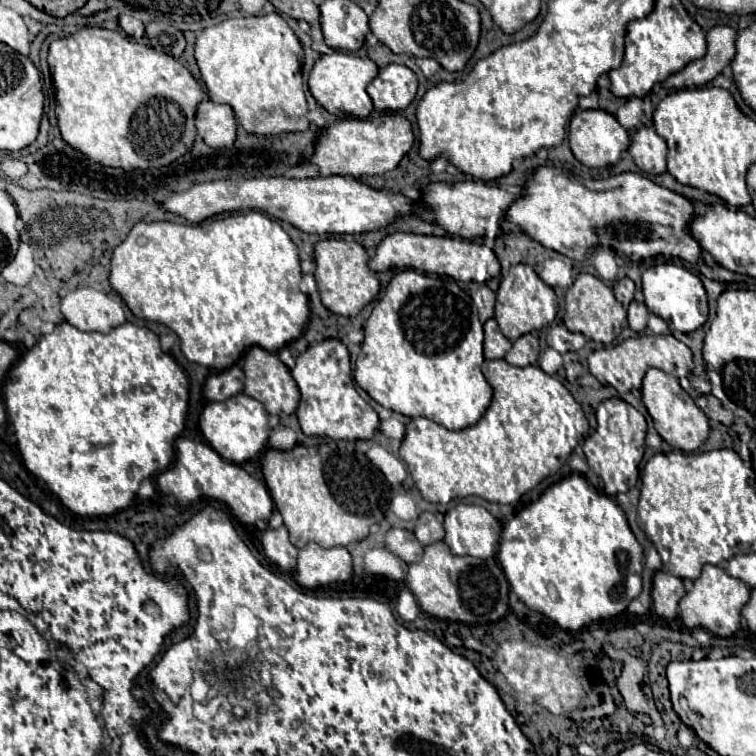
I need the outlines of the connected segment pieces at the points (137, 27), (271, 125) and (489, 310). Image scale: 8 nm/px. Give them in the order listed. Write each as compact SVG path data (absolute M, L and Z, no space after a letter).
M121 14L119 16L119 26L123 28L123 32L133 38L133 40L141 40L145 36L145 26L141 20L129 16L129 14Z
M277 12L267 16L227 18L205 28L195 42L195 60L209 98L217 104L229 104L239 124L257 136L309 128L301 58L303 48L297 36Z
M479 286L477 292L473 294L473 300L477 304L481 322L487 322L489 318L493 318L493 310L495 310L495 292L493 290L489 290L487 286Z

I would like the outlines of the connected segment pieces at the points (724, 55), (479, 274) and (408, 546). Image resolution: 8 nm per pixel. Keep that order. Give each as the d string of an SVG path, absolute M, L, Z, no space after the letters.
M713 26L707 32L707 54L667 78L667 88L697 88L711 82L735 56L737 32L731 26Z
M395 232L385 236L377 246L375 258L369 262L369 268L375 272L385 272L391 268L415 268L423 272L451 276L455 281L461 282L485 282L499 276L501 272L495 252L483 244L475 244L463 238L419 236L407 232Z
M391 528L385 536L385 544L387 548L399 556L403 562L413 564L417 560L421 560L421 552L423 552L423 544L413 536L413 532L403 530L403 528Z

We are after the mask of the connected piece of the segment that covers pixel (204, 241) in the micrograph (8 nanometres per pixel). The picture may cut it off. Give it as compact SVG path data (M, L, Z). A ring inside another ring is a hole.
M243 212L243 214L233 214L230 216L219 216L215 220L205 220L203 224L177 223L177 222L139 222L133 226L133 230L129 232L129 236L113 250L113 258L111 258L111 286L113 290L125 300L125 304L129 306L129 310L143 320L151 320L151 322L161 322L165 326L169 326L173 332L177 332L177 336L181 338L181 352L185 354L185 358L189 362L213 368L213 370L225 370L231 368L239 356L251 348L251 346L261 346L269 352L277 352L281 348L285 348L285 344L289 344L291 340L297 340L309 320L309 300L307 296L299 290L299 282L301 282L301 268L299 268L299 256L297 256L297 246L293 244L293 240L289 238L289 234L271 218L267 218L261 212Z

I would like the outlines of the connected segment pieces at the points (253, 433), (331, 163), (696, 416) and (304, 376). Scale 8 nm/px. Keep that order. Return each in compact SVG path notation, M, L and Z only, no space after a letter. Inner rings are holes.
M243 392L229 400L223 400L223 402L209 402L205 406L205 410L201 412L199 426L201 426L203 436L211 444L211 448L219 456L223 456L225 460L235 462L235 464L251 460L259 450L263 450L267 444L269 432L271 432L269 416L267 416L267 410L263 408L263 404Z
M383 114L373 120L345 118L337 120L333 126L323 130L317 142L317 150L305 160L317 164L323 176L373 176L395 170L401 158L411 150L413 142L415 134L411 122L401 114Z
M649 368L642 381L641 394L643 394L643 404L649 412L649 416L655 422L655 430L661 434L661 438L683 450L683 452L693 452L697 450L709 436L709 422L707 416L695 406L691 396L679 386L679 380L673 376L667 376L665 372L657 368Z
M325 338L309 346L307 352L297 358L291 374L301 390L297 418L301 430L307 436L329 436L335 440L369 440L375 434L379 426L379 416L355 390L349 352L341 340Z

